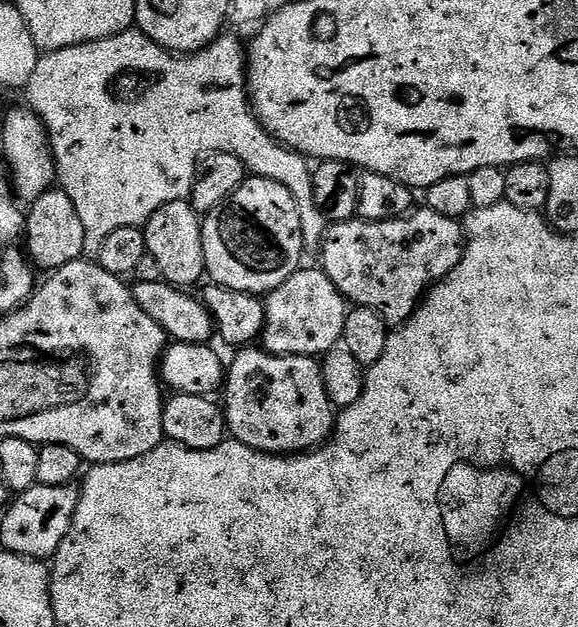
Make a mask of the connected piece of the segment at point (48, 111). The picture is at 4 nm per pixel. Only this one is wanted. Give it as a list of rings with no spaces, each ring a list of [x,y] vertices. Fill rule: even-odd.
[[[129,29],[123,31],[121,35],[115,35],[109,39],[99,39],[94,43],[83,43],[70,49],[44,53],[37,58],[36,68],[28,82],[26,94],[28,94],[29,103],[27,103],[27,106],[32,114],[40,118],[40,122],[44,124],[45,131],[48,132],[48,142],[52,149],[52,157],[56,161],[59,186],[70,197],[70,201],[74,201],[74,209],[78,209],[78,217],[82,221],[82,229],[89,240],[99,241],[105,239],[114,229],[122,229],[123,227],[143,228],[148,218],[158,209],[162,209],[162,205],[170,205],[170,201],[188,199],[193,194],[194,184],[198,178],[198,164],[205,158],[206,153],[233,155],[238,157],[238,161],[242,161],[245,172],[263,179],[273,179],[278,183],[282,181],[282,151],[285,146],[282,143],[277,143],[269,135],[267,129],[260,124],[260,120],[250,110],[250,96],[246,86],[246,47],[245,44],[240,44],[238,40],[231,39],[228,33],[221,34],[216,42],[204,48],[203,51],[193,51],[183,57],[177,57],[173,52],[159,47],[154,41],[150,41],[150,37],[146,37],[138,29]],[[124,69],[144,69],[148,73],[162,73],[162,79],[158,83],[152,83],[150,91],[144,93],[140,99],[134,99],[132,103],[130,101],[116,101],[106,91],[106,85],[114,77],[114,73],[120,73]]]

